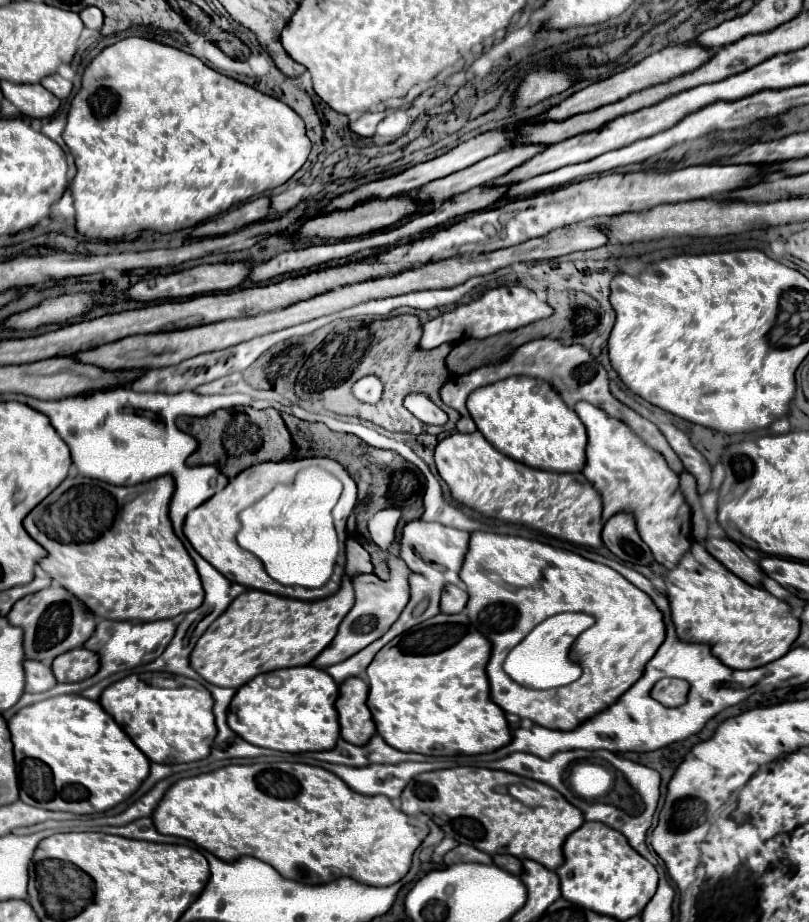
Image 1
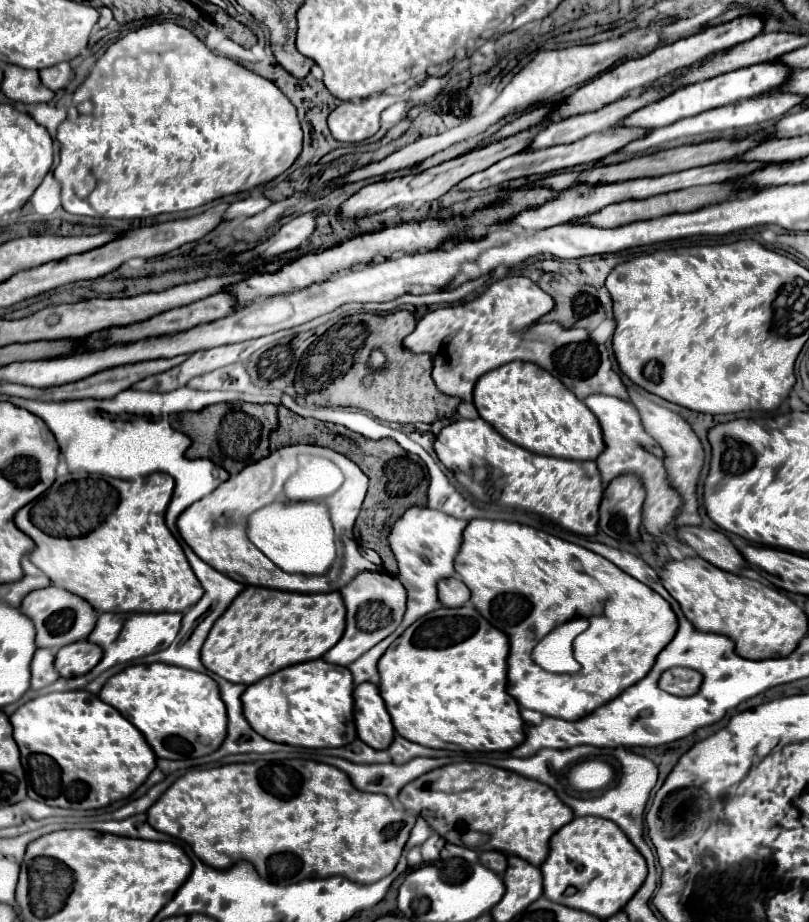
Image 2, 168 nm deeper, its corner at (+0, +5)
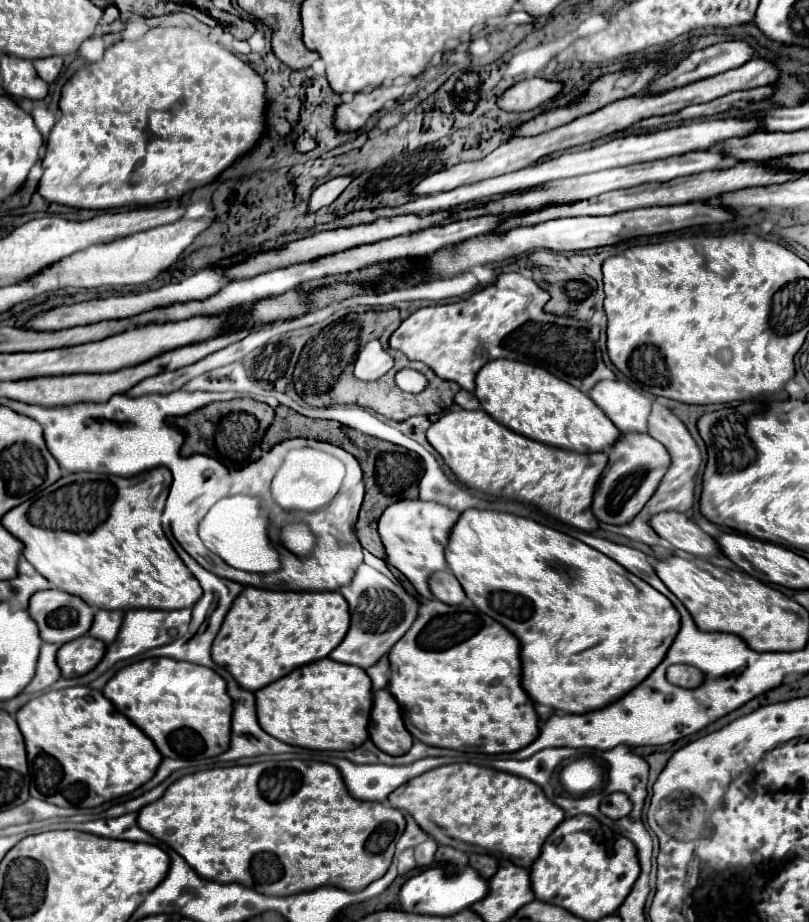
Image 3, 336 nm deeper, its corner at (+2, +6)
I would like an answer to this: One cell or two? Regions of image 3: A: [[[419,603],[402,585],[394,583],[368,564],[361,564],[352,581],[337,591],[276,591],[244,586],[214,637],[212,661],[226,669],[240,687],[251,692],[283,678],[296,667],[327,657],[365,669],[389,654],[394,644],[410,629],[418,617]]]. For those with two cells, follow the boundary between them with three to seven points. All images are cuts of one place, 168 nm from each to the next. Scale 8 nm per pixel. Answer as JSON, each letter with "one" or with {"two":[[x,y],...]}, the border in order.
{"A":{"two":[[336,591],[347,603],[350,621],[347,632],[328,656]]}}

